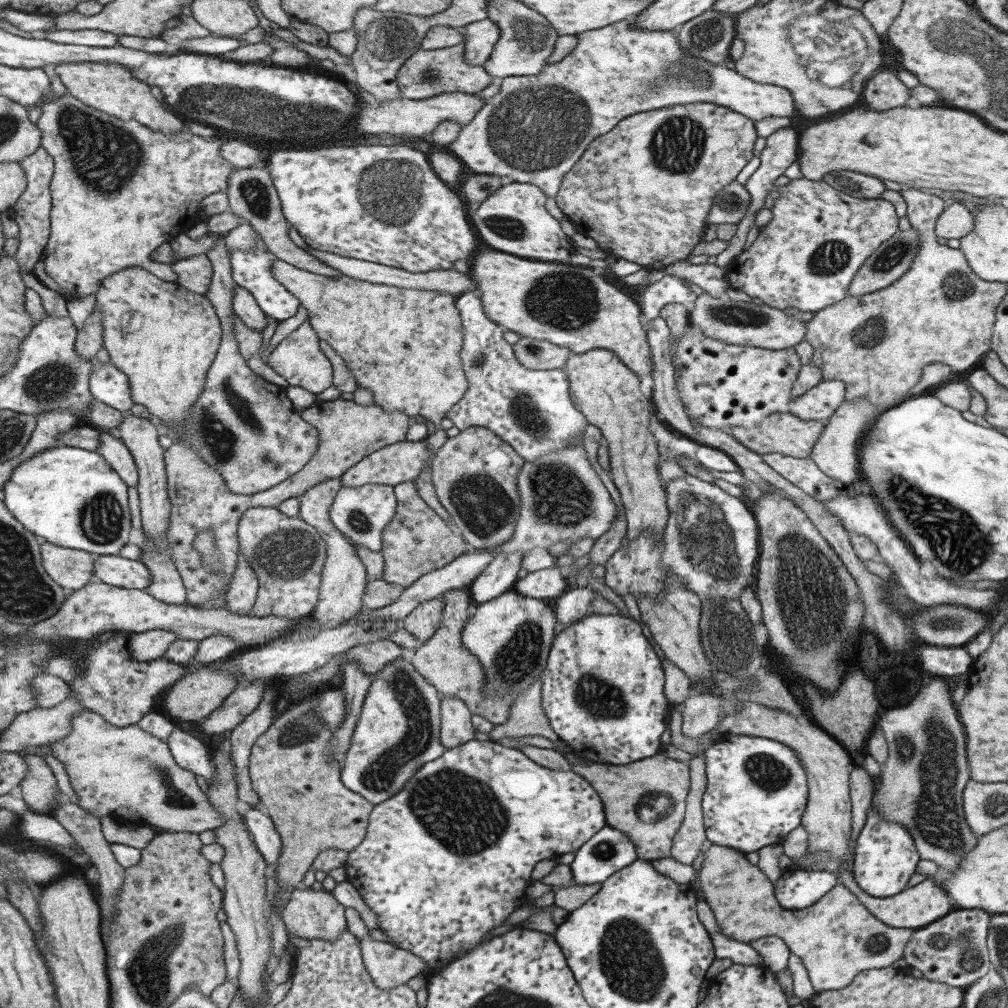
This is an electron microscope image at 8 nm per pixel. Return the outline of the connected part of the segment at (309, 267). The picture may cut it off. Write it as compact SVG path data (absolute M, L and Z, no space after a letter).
M263 159L245 168L235 168L227 176L226 196L229 212L248 223L264 242L267 252L275 259L285 261L295 268L306 270L313 274L337 278L342 274L334 268L325 266L322 262L314 260L310 254L297 248L297 245L288 237L288 224L281 212L280 202L273 186L271 177Z

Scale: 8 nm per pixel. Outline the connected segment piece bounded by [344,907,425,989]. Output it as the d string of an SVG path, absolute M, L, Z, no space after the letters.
M344 908L344 916L347 932L355 935L355 939L359 941L359 947L361 947L362 964L368 976L371 978L371 982L377 988L390 989L399 987L401 984L405 984L409 979L421 975L423 973L423 961L417 958L413 953L407 951L400 951L399 949L387 944L385 942L377 942L369 938L368 928L365 927L359 913L352 908Z

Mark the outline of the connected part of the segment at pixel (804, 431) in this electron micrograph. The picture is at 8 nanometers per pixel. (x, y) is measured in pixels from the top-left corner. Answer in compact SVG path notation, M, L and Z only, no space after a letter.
M785 411L768 414L753 428L731 428L729 429L729 434L739 444L759 455L775 452L784 456L809 458L811 447L817 442L819 434L823 432L823 426L825 424L821 421L801 420Z

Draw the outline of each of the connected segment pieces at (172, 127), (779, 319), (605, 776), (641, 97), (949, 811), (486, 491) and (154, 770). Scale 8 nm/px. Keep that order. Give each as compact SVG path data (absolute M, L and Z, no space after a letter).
M61 63L55 64L53 72L70 96L99 112L104 112L119 120L136 120L139 124L151 130L158 130L167 136L185 129L185 122L175 118L175 114L166 112L161 107L161 103L150 94L150 87L137 81L131 71L120 64Z
M698 291L694 302L689 306L688 322L709 338L722 340L725 344L753 346L759 349L788 349L801 342L805 334L804 322L798 317L789 317L782 310L771 308L758 301L733 301L712 298Z
M563 751L563 756L573 764L570 770L588 780L595 789L602 802L606 824L621 831L634 844L638 859L652 861L670 856L672 836L683 820L684 800L689 792L690 778L687 763L668 758L662 755L662 752L622 765L603 765L603 763L581 765L578 762L578 754Z
M627 19L580 32L575 48L559 62L547 64L534 75L508 76L498 80L499 92L487 99L467 124L461 125L457 138L451 144L441 149L463 162L474 174L511 176L513 182L532 184L546 197L555 197L563 175L579 160L586 145L597 136L609 132L626 116L660 109L661 84L669 80L675 80L671 96L671 104L674 105L713 103L754 121L770 116L793 116L796 106L785 88L753 83L735 72L735 69L686 54L677 44L674 32L675 29L640 30L634 28L631 20Z
M931 675L929 682L923 684L907 706L880 713L875 726L881 729L888 757L881 764L880 775L874 779L871 800L871 805L878 808L878 813L885 820L902 824L909 831L918 857L935 862L943 873L956 870L962 858L978 841L967 826L962 811L962 790L970 778L967 774L964 728L951 701L943 678Z
M482 427L465 428L438 448L431 460L431 485L468 549L488 551L511 536L521 506L516 474L524 462L513 448Z
M81 711L78 712L75 716L70 718L70 733L65 735L62 739L55 741L54 743L48 744L51 749L52 756L55 757L65 769L65 774L68 776L69 784L75 792L77 797L77 805L79 805L85 812L97 816L99 819L106 816L107 818L114 818L122 822L131 822L135 825L148 825L152 827L155 831L175 833L175 832L187 832L198 835L199 832L204 830L213 830L215 827L218 827L222 823L222 816L218 814L216 808L211 806L206 799L206 795L197 787L195 783L195 775L184 768L181 768L171 756L167 745L161 740L157 739L145 733L137 724L132 724L129 726L116 727L112 724L109 724L102 716L95 714L91 711Z

